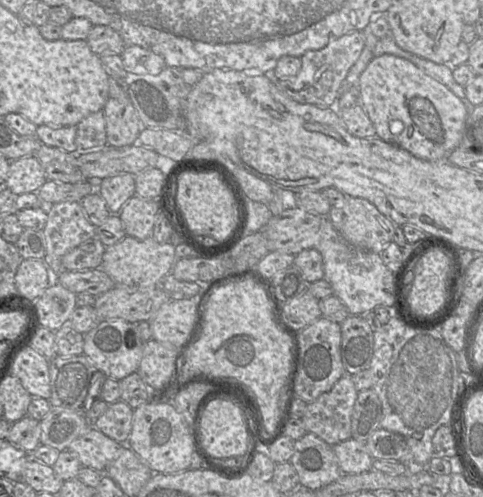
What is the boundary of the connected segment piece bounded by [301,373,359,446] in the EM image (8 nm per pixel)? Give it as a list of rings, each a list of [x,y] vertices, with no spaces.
[[[344,374],[334,386],[322,393],[315,401],[307,403],[301,418],[307,432],[315,434],[331,446],[352,437],[352,411],[357,398],[357,391],[352,375]]]

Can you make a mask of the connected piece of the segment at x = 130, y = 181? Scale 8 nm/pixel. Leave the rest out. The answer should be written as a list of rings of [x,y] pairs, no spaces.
[[[121,174],[96,182],[96,190],[107,204],[111,214],[119,214],[125,204],[136,195],[133,174]]]

